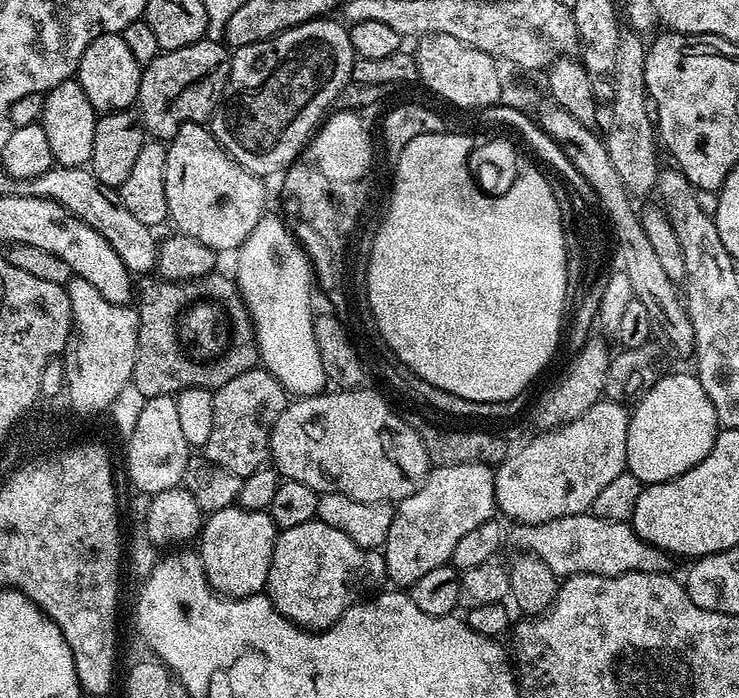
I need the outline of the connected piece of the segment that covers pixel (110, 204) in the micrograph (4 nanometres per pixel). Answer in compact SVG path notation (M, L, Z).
M53 166L46 174L38 174L29 180L17 180L14 184L15 195L37 196L58 202L66 209L71 216L76 216L80 220L85 220L90 227L98 230L110 246L122 258L128 271L133 274L139 272L151 273L156 266L156 250L158 247L158 236L153 229L147 228L130 210L126 210L119 199L114 198L113 193L107 188L101 188L94 178L94 174L87 167L83 168L62 168Z

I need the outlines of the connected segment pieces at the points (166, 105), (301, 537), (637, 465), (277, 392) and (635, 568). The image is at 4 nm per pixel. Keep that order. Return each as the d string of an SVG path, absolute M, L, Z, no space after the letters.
M207 38L178 50L161 51L154 62L143 65L140 74L138 111L145 129L153 137L170 138L183 124L207 121L216 111L231 69L229 49Z
M315 519L302 522L302 526L290 526L277 535L266 595L292 623L309 630L323 630L335 624L351 604L357 603L359 592L371 582L375 572L384 572L384 557L379 551L367 552L350 542L342 530L334 530L334 526Z
M676 372L661 376L650 391L639 397L636 406L628 422L626 468L640 479L641 485L674 478L710 454L718 431L714 402L710 402L695 375Z
M263 366L247 368L242 374L230 378L224 384L219 385L212 392L214 402L214 426L210 429L210 438L202 446L202 452L208 455L212 464L217 464L217 469L223 470L229 476L241 478L254 474L259 468L265 467L269 459L268 436L272 432L272 423L280 417L282 409L290 403L289 393L284 391L274 374L270 374Z
M581 514L578 516L567 516L558 518L550 522L541 524L518 524L513 523L510 528L510 540L517 544L520 552L532 552L557 578L567 578L577 576L583 572L598 574L599 576L617 576L627 572L668 572L671 564L674 563L673 557L664 552L661 548L655 548L652 544L647 544L632 529L631 523L623 520L603 520L591 514Z

